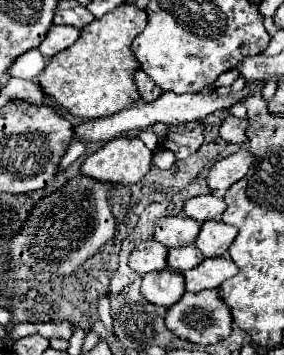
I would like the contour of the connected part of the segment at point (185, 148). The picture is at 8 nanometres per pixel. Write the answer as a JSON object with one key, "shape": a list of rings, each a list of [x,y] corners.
{"shape":[[[188,122],[186,126],[178,126],[178,130],[166,130],[166,126],[152,126],[152,132],[158,136],[160,146],[172,150],[178,160],[192,156],[204,142],[204,130],[200,122]]]}

